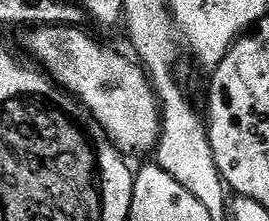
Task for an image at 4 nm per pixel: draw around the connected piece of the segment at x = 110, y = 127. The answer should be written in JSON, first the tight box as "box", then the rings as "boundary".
{"box":[25,27,161,152],"boundary":[[[34,27],[26,35],[29,36],[25,43],[29,46],[30,53],[38,59],[36,62],[45,74],[87,108],[93,120],[105,131],[105,136],[116,145],[118,151],[152,152],[156,148],[161,138],[161,108],[148,74],[144,75],[131,60],[124,59],[119,52],[96,43],[81,27]]]}

